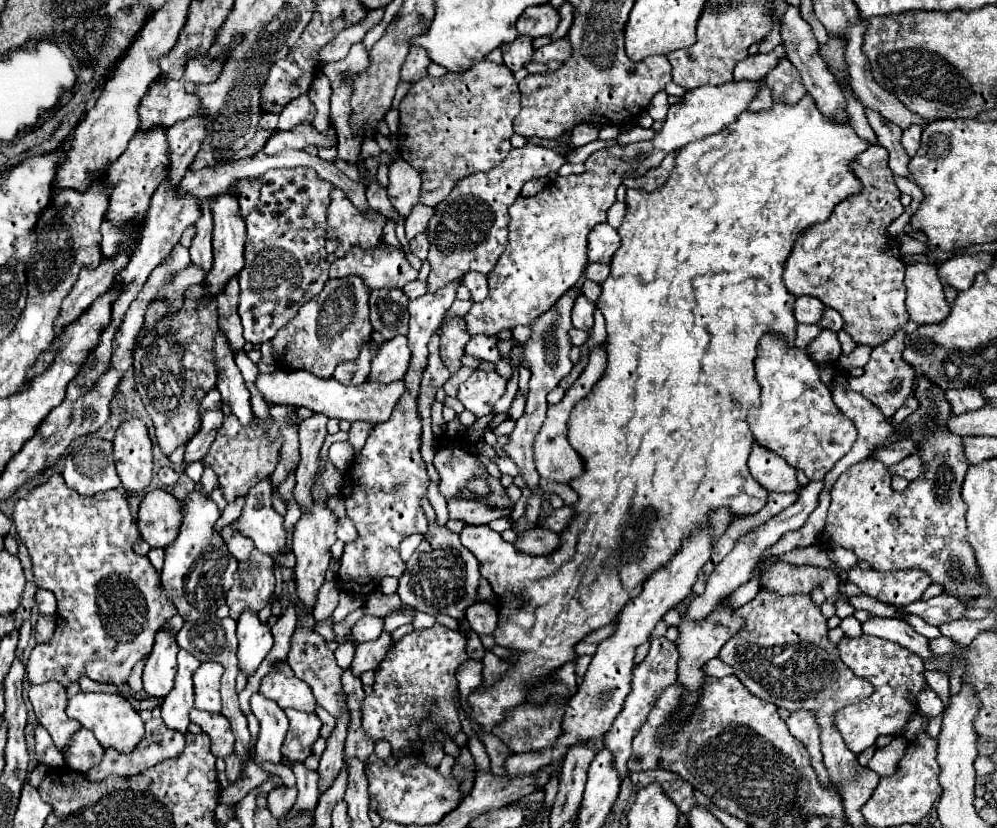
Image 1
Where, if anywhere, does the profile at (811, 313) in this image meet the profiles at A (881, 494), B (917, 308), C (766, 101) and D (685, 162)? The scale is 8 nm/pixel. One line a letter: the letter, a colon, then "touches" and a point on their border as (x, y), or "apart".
A: apart
B: apart
C: apart
D: touches (793, 312)

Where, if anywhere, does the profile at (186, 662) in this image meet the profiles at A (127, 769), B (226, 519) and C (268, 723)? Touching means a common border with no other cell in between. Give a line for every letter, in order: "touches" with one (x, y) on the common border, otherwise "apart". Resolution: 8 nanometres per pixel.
A: touches (171, 728)
B: apart
C: apart

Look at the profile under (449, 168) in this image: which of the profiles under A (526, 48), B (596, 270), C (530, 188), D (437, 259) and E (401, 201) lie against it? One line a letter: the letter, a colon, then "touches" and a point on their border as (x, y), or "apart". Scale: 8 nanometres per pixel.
A: touches (507, 67)
B: apart
C: apart
D: touches (472, 174)
E: touches (417, 173)

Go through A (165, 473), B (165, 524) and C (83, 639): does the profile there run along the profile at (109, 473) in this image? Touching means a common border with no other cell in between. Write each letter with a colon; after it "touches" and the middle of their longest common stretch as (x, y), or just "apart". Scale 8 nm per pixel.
A: apart
B: apart
C: touches (83, 494)

